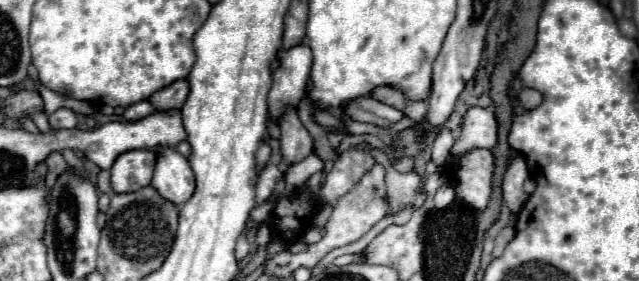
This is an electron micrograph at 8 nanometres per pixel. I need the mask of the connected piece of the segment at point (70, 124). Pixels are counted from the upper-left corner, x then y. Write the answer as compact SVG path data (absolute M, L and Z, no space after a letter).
M58 108L50 118L50 126L56 128L56 130L62 130L62 128L76 128L76 114L70 110L70 108Z

